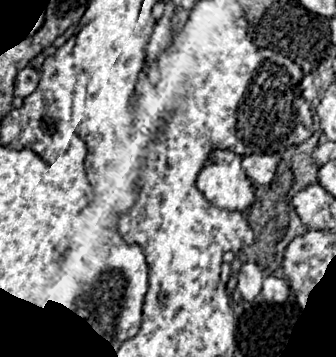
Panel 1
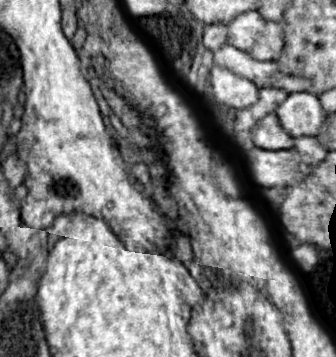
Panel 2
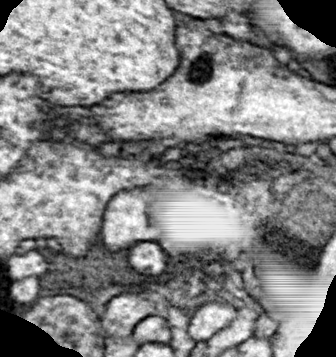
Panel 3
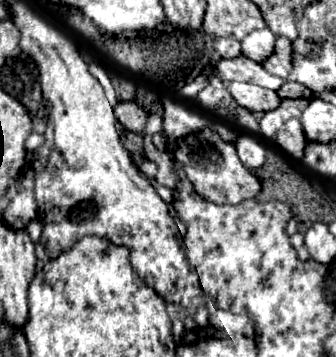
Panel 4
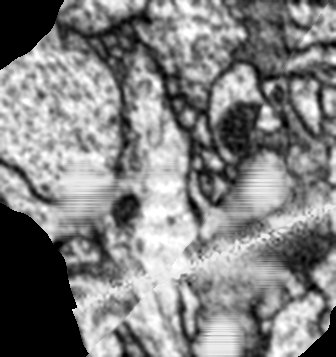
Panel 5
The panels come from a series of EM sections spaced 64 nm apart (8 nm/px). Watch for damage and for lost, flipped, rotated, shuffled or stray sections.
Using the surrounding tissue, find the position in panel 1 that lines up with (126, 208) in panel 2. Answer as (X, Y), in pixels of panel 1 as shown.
(110, 149)

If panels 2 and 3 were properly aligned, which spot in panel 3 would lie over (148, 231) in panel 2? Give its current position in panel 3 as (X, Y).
(123, 119)

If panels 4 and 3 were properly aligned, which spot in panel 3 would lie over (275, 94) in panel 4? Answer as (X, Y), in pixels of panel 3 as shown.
(204, 337)

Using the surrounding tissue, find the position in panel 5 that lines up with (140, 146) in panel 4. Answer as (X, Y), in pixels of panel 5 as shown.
(204, 179)

